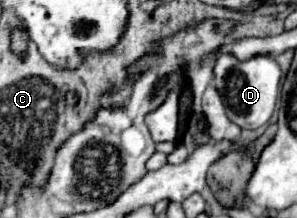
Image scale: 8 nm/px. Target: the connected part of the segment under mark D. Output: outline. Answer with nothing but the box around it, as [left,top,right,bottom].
[215,57,281,129]

